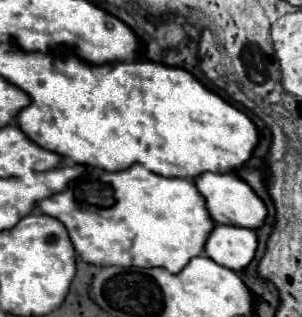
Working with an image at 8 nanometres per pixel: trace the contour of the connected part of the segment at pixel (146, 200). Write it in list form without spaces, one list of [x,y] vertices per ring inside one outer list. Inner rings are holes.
[[[141,164],[121,172],[87,168],[63,192],[39,200],[37,208],[63,222],[75,252],[89,264],[161,266],[171,274],[183,270],[193,256],[203,252],[203,238],[207,238],[207,230],[213,226],[205,200],[193,182],[153,174]]]

